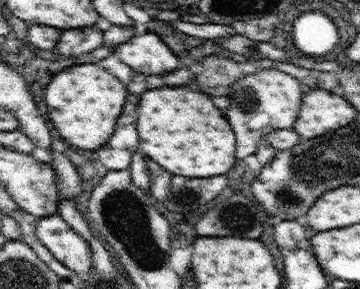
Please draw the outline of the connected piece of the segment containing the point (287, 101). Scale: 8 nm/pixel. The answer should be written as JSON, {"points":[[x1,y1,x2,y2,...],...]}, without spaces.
{"points":[[262,69,234,82,228,91,230,104,226,116,236,132,236,156,244,158,259,153,260,142,273,130,292,129,298,118,303,92,294,76,280,70]]}

